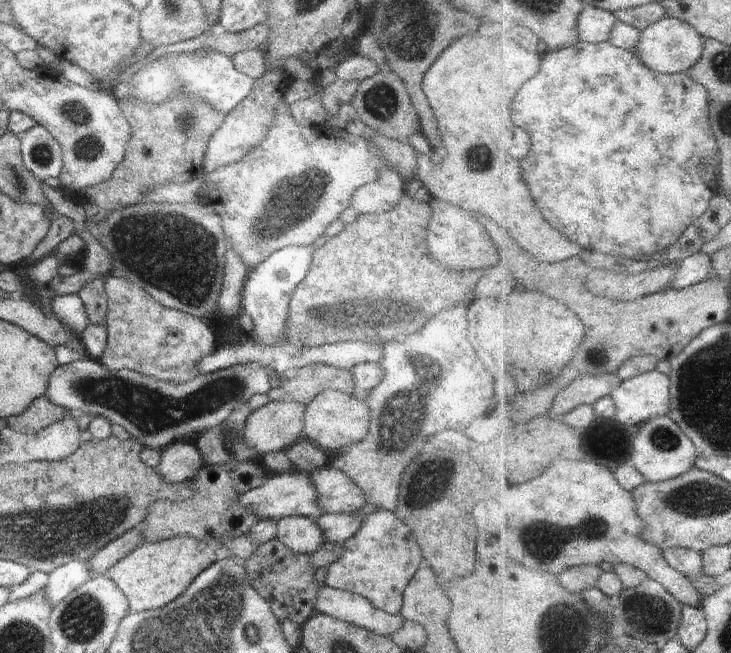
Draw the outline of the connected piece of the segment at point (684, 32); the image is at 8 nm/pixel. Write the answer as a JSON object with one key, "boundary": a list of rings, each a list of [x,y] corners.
{"boundary":[[[668,16],[642,32],[641,44],[636,48],[636,52],[652,70],[660,70],[666,74],[686,72],[702,60],[706,39],[695,26],[682,19]]]}

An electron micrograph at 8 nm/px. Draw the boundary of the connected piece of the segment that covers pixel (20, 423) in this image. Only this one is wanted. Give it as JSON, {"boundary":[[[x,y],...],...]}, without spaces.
{"boundary":[[[44,395],[35,398],[26,412],[8,417],[6,422],[8,428],[25,435],[31,435],[71,413],[61,406],[52,404],[52,401]]]}

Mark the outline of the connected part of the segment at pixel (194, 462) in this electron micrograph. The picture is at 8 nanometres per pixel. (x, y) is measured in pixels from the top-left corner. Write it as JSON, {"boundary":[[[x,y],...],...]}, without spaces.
{"boundary":[[[178,440],[162,449],[156,470],[166,482],[190,483],[203,466],[202,455],[196,446]]]}

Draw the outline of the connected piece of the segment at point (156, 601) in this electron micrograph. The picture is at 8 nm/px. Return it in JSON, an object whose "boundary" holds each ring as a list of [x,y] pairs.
{"boundary":[[[180,535],[155,543],[144,543],[109,568],[106,575],[124,593],[131,612],[162,608],[164,604],[176,600],[201,572],[216,562],[214,551],[204,541]]]}

